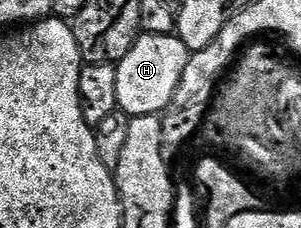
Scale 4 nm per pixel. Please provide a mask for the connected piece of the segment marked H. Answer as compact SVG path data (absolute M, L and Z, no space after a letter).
M142 33L138 41L116 65L116 99L118 109L130 118L140 115L158 115L174 105L180 75L188 67L191 51L177 35Z

